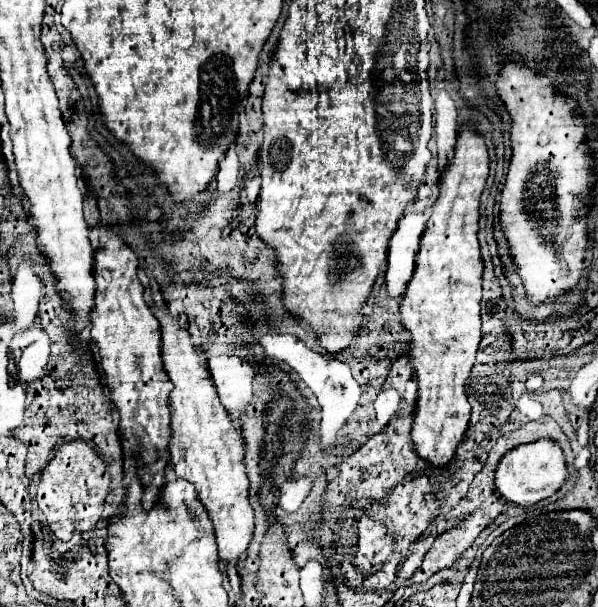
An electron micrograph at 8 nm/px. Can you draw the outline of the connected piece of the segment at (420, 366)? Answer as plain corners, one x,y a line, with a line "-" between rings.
464,126
458,134
448,172
438,184
440,194
420,242
416,270
400,302
402,326
412,334
408,358
418,382
412,442
416,454
432,466
446,466
454,458
470,420
464,384
480,342
484,264
478,244
478,206
486,178
488,152
484,140
472,128

